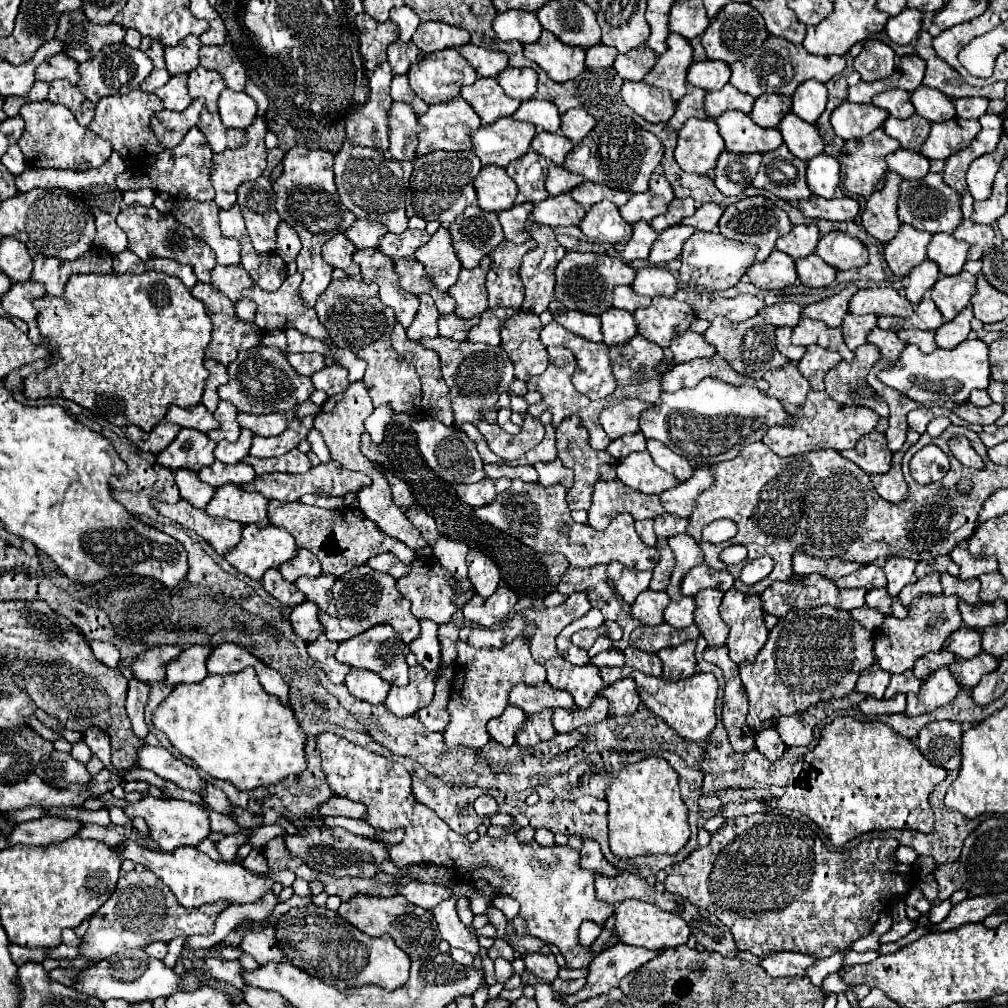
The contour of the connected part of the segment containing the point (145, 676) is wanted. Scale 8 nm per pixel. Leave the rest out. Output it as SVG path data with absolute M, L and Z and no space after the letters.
M156 646L150 648L148 652L140 654L130 670L134 672L134 678L142 682L162 682L166 678L166 664L176 658L182 650L178 646Z

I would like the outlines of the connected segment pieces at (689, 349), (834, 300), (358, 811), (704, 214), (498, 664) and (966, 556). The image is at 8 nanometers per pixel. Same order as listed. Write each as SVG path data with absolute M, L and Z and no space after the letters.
M688 330L682 336L674 338L672 344L670 344L670 350L674 354L674 362L676 364L690 362L690 360L696 360L696 358L708 358L708 356L716 354L716 348L710 346L702 338L702 334L692 332L692 330Z
M850 284L850 286L846 286L842 292L838 292L836 296L806 306L806 308L802 310L802 318L822 320L822 322L826 322L830 328L838 328L838 326L842 326L842 320L844 320L844 316L846 316L846 312L848 312L850 298L852 298L856 292L858 292L858 286L856 286L856 284Z
M332 796L326 804L322 804L320 814L322 816L346 816L346 818L362 818L362 812L366 812L366 808L362 808L362 804L354 804L354 800L342 800L338 796Z
M704 204L704 206L696 208L696 212L690 218L684 218L682 224L694 226L696 230L716 230L722 212L724 210L718 204Z
M516 636L510 644L502 648L474 648L468 642L458 642L458 658L454 664L454 692L448 702L450 710L450 724L444 730L444 740L450 746L472 746L482 748L490 742L490 736L486 732L486 722L490 718L496 718L504 712L504 708L510 704L510 688L514 684L544 684L546 682L545 669L530 656L528 642L524 636Z
M956 546L954 552L950 552L950 558L960 566L960 578L978 578L982 574L990 574L998 570L998 560L994 556L974 556L966 548Z

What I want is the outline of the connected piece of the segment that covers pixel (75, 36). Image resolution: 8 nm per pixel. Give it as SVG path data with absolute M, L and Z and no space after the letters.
M82 10L64 12L58 20L56 38L64 42L64 52L76 62L86 62L104 46L122 42L126 28L118 24L92 24Z

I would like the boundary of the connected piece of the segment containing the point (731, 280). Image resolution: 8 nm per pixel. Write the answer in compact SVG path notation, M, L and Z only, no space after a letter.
M694 232L680 254L680 280L688 286L702 286L708 290L728 290L740 282L746 270L754 264L756 248L744 242L724 238L720 232Z

